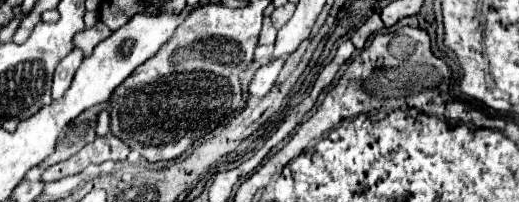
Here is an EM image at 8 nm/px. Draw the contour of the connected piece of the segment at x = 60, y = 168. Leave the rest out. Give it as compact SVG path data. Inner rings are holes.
M113 135L97 137L93 143L85 145L77 155L69 157L63 163L57 163L57 165L51 165L49 169L45 169L45 173L41 175L41 181L49 183L49 181L57 181L57 179L63 179L69 175L77 175L91 163L99 165L99 163L109 161L109 159L123 161L123 159L127 159L127 155L129 155L129 147L119 137L113 137Z

